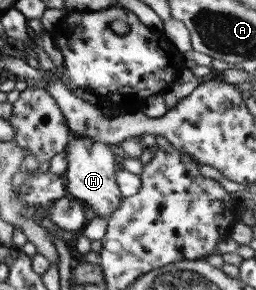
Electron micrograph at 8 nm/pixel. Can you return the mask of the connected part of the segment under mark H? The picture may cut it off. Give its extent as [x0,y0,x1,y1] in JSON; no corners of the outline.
[64,134,123,218]

